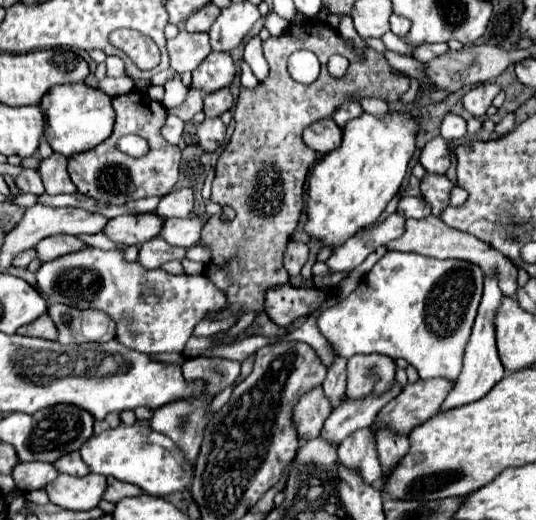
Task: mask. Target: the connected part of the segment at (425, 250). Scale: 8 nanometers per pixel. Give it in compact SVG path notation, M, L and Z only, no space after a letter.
M428 216L422 220L408 220L406 222L406 232L388 242L386 244L388 250L398 250L398 252L416 252L422 256L432 256L432 258L456 258L456 260L464 260L464 262L476 262L484 274L488 274L488 270L500 270L500 290L504 296L514 296L516 294L516 266L500 252L496 252L496 248L492 248L490 244L478 240L476 236L468 234L468 232L460 232L454 228L448 228L440 218L436 216Z

